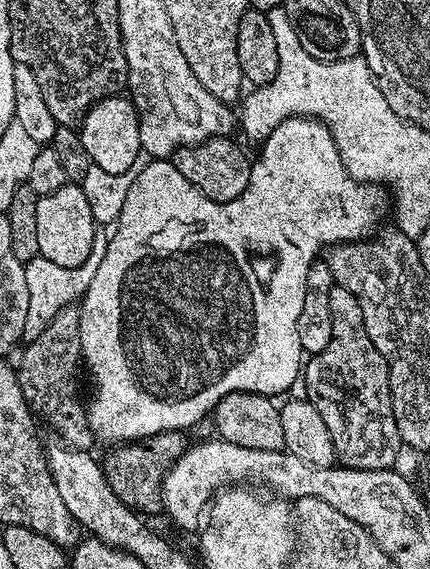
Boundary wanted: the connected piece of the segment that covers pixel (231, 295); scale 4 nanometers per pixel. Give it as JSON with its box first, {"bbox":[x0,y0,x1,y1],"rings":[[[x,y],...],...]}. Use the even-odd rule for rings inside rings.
{"bbox":[79,117,391,443],"rings":[[[289,117],[260,146],[261,154],[252,162],[249,186],[243,195],[230,201],[207,199],[183,175],[179,175],[172,160],[153,159],[137,169],[137,177],[130,184],[127,199],[115,228],[105,242],[105,254],[101,256],[95,279],[87,287],[85,296],[79,302],[79,341],[82,344],[84,368],[89,368],[97,394],[87,405],[90,427],[98,438],[109,443],[132,443],[143,437],[150,437],[162,431],[179,429],[189,431],[192,425],[208,418],[218,403],[232,393],[263,393],[266,395],[288,394],[297,378],[303,373],[303,350],[299,343],[299,311],[303,311],[303,295],[307,291],[307,271],[323,251],[345,241],[360,241],[378,232],[385,213],[390,212],[391,197],[380,185],[367,181],[356,181],[343,167],[339,147],[323,122],[315,117]]]}

